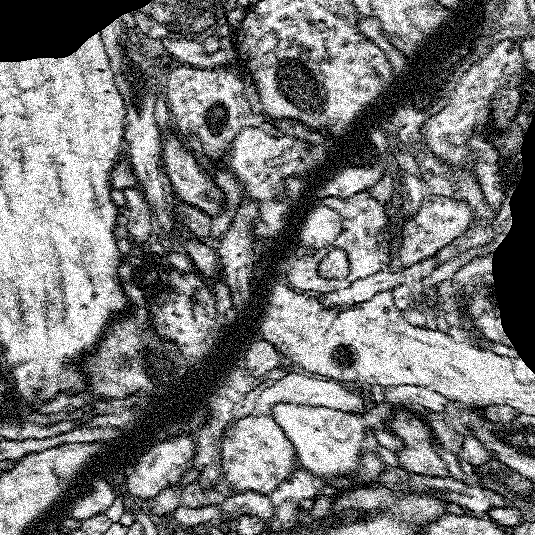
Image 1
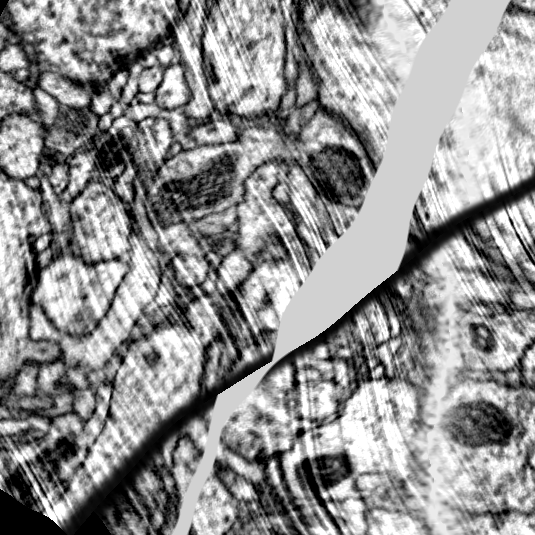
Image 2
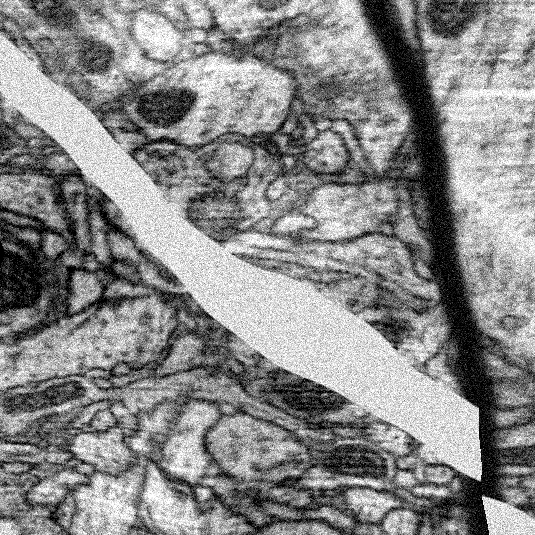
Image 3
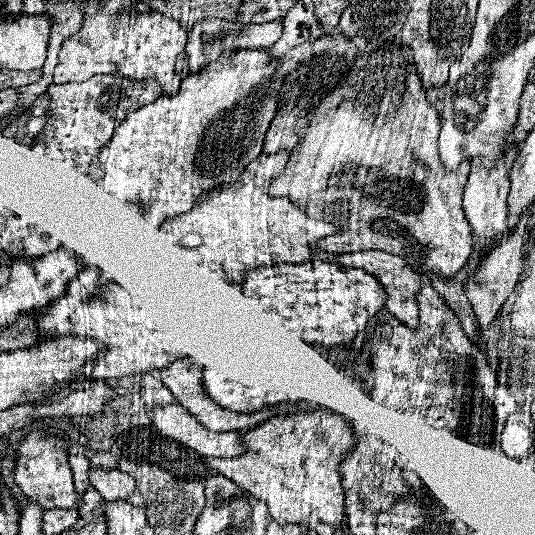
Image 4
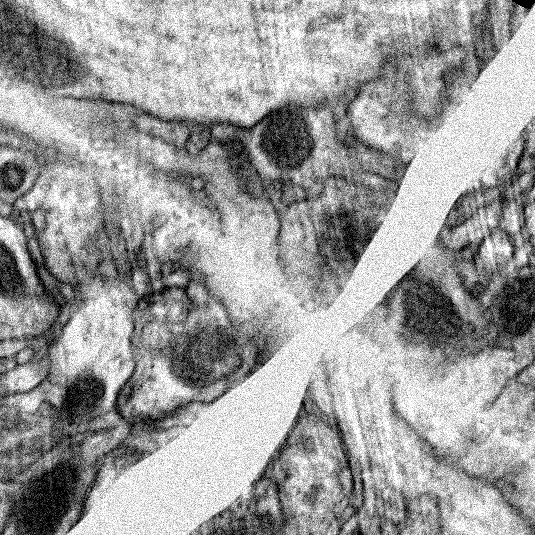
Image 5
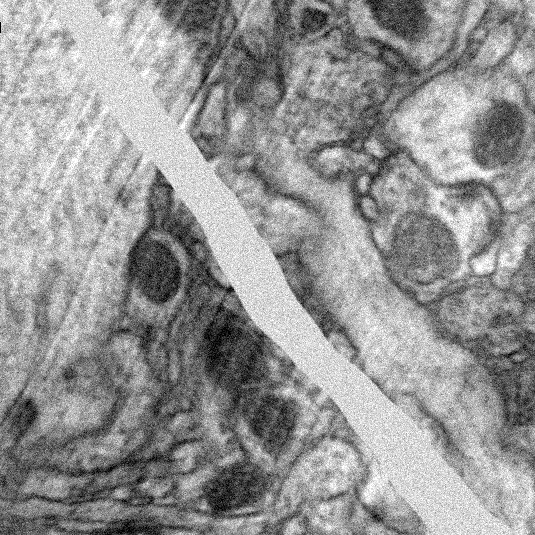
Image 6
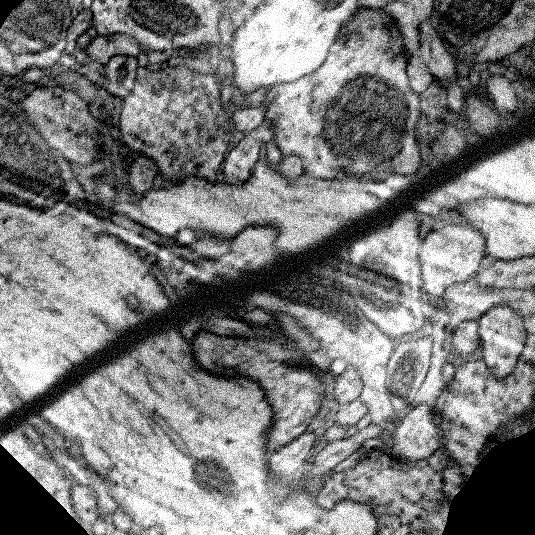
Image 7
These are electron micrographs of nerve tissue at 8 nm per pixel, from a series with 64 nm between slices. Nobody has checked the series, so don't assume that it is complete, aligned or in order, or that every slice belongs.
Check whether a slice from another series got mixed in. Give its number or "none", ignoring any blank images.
4

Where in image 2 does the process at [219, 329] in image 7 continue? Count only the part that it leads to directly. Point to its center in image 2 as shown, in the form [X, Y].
[221, 130]

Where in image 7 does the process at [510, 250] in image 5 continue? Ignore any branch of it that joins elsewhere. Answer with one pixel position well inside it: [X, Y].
[349, 387]

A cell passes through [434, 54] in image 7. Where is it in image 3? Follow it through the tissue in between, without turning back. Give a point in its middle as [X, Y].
[72, 189]

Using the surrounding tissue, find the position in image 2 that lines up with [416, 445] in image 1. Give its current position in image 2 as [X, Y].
[47, 381]

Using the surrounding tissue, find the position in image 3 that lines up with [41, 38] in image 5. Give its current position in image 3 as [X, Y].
[483, 0]

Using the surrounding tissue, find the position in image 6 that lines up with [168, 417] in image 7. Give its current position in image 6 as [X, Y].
[52, 342]

